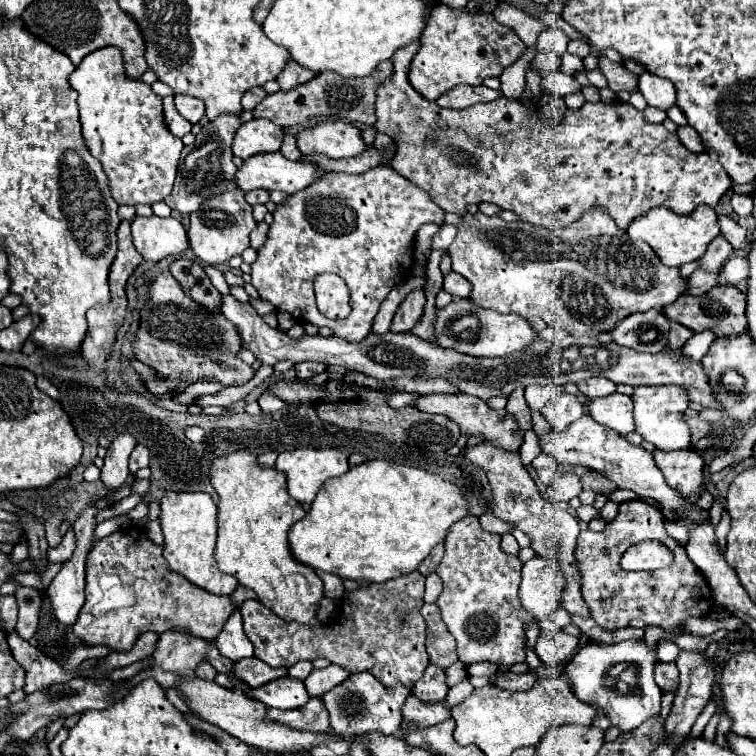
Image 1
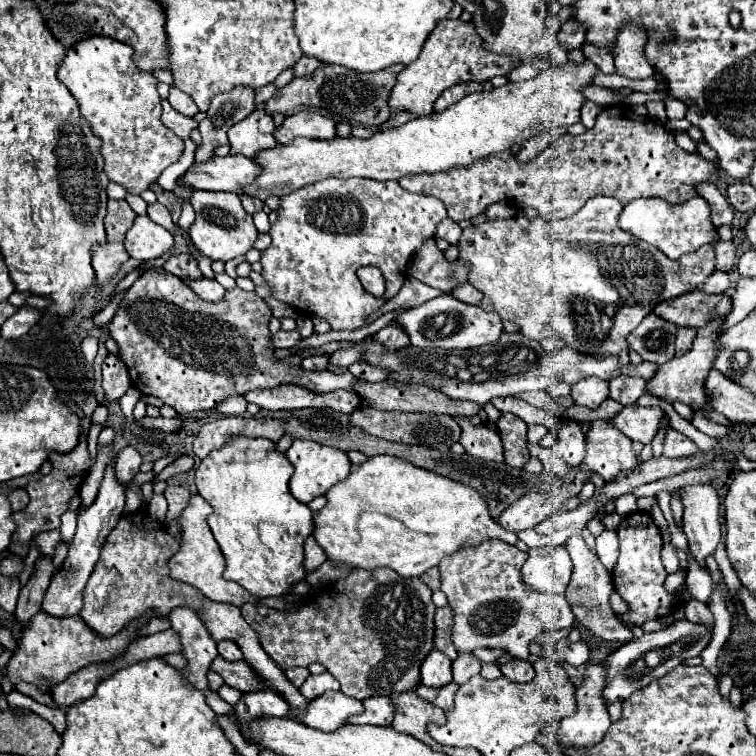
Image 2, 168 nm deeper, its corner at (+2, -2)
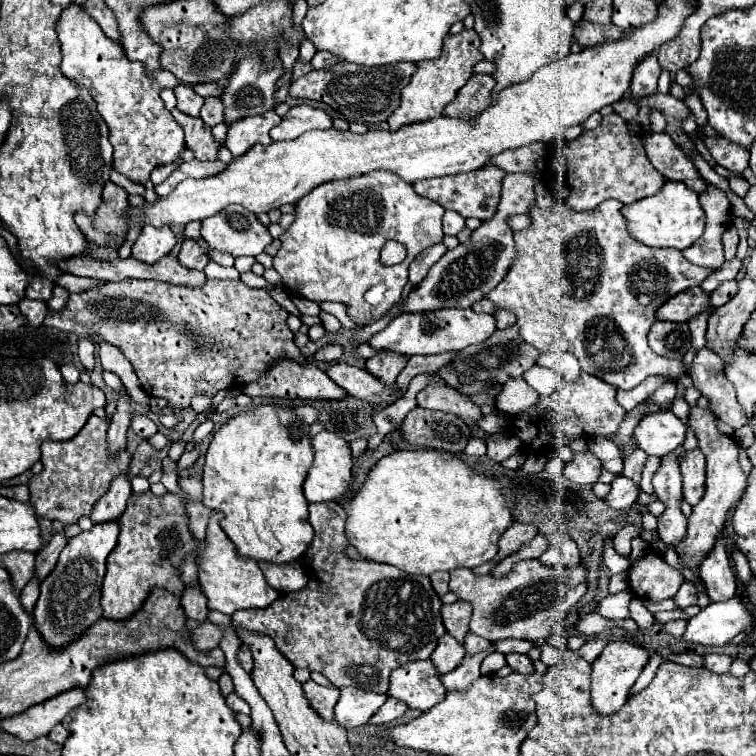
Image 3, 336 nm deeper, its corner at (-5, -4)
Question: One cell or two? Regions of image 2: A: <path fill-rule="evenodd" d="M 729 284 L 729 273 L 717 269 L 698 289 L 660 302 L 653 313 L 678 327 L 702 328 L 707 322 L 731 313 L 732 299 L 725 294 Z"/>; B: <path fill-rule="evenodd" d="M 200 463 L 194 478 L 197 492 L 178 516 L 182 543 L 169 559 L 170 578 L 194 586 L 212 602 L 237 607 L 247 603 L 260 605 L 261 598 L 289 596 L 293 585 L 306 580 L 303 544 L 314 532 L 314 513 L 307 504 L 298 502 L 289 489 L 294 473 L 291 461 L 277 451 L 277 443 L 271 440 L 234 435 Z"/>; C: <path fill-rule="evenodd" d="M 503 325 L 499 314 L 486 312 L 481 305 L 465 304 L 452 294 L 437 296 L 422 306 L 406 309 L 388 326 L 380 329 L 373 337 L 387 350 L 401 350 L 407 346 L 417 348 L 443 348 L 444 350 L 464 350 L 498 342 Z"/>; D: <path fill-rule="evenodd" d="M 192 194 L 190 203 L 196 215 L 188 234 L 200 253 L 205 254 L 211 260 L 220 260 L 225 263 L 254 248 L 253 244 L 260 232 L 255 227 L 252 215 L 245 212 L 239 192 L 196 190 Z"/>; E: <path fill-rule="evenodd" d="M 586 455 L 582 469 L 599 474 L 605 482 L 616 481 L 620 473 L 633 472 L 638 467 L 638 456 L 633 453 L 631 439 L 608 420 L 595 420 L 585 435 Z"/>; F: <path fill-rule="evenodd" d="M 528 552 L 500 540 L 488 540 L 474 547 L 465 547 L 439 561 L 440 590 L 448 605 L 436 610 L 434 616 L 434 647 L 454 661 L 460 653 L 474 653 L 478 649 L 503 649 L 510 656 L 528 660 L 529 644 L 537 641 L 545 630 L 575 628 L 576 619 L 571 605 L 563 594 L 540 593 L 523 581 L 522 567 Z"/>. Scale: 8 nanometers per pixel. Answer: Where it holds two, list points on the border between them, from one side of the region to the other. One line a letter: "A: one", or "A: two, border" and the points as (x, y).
A: two, border (697, 289), (706, 293), (724, 293)
B: two, border (196, 493), (211, 509), (205, 518), (225, 561), (223, 576), (242, 585), (259, 599)
C: two, border (394, 320), (401, 327), (410, 344)
D: one
E: one
F: two, border (447, 605), (452, 609), (453, 613), (451, 641), (460, 652)

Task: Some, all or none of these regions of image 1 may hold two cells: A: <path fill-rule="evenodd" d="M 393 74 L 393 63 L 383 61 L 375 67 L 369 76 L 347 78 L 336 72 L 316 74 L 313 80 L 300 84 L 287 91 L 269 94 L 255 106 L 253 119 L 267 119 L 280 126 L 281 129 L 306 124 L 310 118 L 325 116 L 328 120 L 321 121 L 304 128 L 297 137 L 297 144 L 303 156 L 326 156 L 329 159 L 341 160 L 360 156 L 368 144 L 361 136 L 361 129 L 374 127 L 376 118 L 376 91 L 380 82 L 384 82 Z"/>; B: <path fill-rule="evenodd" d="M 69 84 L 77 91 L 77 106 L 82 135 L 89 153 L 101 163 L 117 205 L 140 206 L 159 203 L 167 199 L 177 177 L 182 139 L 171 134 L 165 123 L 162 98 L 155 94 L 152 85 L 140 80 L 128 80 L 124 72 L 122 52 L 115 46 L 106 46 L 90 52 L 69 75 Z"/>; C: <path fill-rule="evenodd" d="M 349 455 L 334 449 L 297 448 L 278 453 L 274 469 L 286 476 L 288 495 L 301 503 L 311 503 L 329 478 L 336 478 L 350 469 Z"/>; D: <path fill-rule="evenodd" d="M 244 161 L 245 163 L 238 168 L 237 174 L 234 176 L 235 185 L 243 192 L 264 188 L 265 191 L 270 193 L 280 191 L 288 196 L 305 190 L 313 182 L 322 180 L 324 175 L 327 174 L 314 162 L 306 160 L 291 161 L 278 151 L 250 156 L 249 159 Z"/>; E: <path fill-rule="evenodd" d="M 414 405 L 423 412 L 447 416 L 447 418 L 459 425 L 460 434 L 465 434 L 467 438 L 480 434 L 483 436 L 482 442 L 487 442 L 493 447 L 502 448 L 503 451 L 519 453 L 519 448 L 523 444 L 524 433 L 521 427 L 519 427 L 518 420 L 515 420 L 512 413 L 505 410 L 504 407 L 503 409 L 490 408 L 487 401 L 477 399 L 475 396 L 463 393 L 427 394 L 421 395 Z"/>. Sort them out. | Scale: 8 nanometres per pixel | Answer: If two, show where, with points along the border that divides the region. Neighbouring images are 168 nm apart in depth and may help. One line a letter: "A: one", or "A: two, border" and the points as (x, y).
A: two, border (328, 120), (339, 118), (345, 122), (355, 123), (361, 128)
B: one
C: one
D: one
E: one

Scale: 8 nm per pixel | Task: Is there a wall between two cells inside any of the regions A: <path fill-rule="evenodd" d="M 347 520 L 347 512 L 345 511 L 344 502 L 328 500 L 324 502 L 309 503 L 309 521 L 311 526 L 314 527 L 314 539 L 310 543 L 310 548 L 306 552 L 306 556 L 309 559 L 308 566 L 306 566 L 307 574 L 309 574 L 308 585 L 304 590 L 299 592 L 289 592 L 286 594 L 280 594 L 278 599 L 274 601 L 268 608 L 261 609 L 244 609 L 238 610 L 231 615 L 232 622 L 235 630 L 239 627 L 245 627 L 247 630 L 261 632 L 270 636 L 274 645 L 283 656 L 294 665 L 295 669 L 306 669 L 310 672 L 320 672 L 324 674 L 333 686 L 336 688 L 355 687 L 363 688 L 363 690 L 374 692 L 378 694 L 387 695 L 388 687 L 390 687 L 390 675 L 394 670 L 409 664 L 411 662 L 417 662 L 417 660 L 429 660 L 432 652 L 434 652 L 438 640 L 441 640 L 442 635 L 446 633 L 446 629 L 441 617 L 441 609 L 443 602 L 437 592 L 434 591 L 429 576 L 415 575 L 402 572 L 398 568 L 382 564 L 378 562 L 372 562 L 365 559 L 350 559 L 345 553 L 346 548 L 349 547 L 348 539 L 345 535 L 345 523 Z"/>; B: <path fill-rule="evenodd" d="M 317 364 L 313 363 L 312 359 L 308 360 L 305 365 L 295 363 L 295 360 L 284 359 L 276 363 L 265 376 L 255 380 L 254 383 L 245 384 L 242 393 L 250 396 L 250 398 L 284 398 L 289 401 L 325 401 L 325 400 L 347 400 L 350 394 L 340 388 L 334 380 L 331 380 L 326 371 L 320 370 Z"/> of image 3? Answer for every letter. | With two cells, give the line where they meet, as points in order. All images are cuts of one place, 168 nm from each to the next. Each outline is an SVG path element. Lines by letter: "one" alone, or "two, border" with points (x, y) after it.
A: one
B: one

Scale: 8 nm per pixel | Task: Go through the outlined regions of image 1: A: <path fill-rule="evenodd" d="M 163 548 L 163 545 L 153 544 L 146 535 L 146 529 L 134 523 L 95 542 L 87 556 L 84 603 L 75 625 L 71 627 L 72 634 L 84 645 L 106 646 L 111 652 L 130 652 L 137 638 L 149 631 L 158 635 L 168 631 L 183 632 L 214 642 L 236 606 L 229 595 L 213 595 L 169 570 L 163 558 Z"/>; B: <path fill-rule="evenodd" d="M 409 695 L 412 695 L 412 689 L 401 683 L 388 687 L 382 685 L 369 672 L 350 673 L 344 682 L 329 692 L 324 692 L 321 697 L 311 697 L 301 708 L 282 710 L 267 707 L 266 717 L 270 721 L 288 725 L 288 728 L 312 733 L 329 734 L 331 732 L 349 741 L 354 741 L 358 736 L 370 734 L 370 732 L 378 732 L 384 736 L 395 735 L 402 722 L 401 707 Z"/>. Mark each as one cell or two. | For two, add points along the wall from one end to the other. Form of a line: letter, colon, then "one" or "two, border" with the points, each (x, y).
A: one
B: two, border (320, 697), (319, 699), (328, 714), (330, 731)

